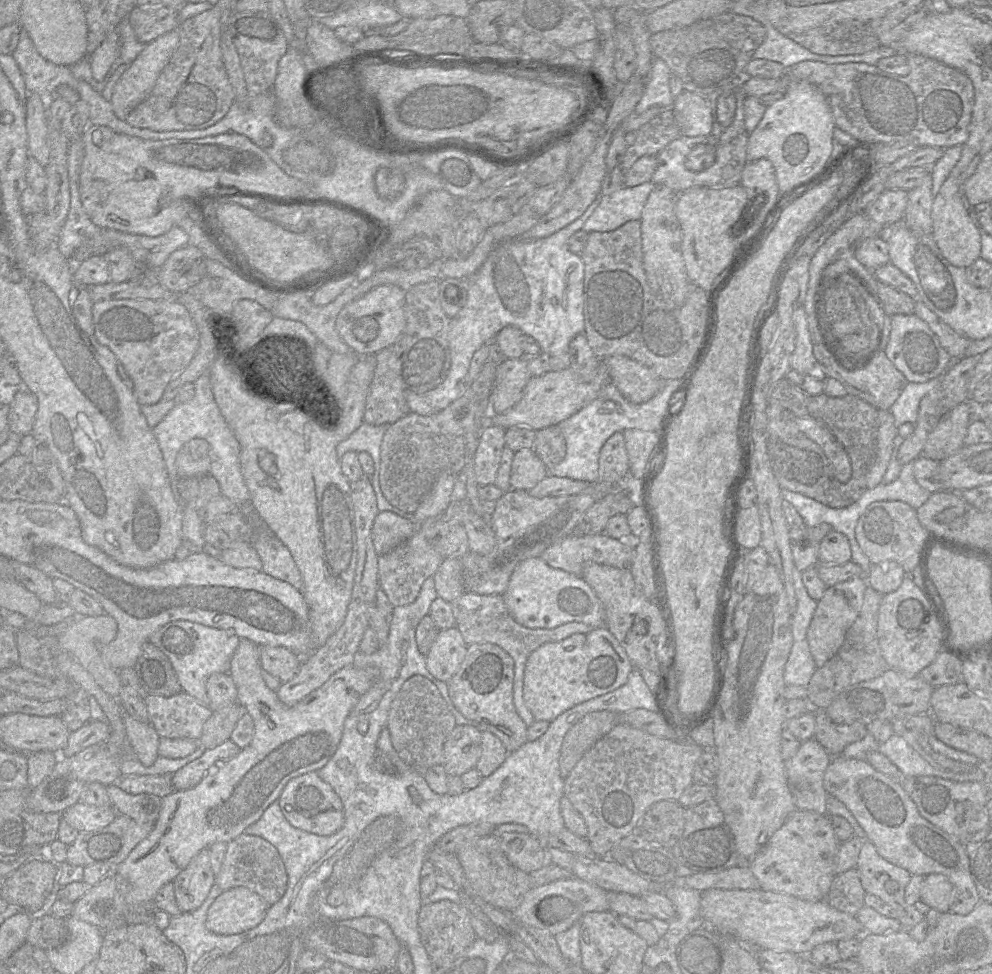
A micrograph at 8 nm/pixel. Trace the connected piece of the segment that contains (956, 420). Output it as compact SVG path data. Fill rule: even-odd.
M963 402L946 413L929 434L922 456L942 461L964 446L967 428L973 420L973 402Z

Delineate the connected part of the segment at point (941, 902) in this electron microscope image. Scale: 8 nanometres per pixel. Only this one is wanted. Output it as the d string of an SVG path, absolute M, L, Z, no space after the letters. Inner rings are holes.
M943 874L926 875L922 883L920 900L929 908L945 913L950 910L953 900L953 885Z

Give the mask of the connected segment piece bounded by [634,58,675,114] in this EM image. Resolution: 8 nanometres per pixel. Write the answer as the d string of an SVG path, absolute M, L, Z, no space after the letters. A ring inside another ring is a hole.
M653 59L650 72L646 77L643 96L634 109L635 113L641 114L653 106L665 109L672 107L675 98L669 87L671 75L672 71L662 59Z

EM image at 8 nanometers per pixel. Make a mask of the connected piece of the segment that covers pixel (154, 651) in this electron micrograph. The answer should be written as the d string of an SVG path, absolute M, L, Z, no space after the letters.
M149 642L143 645L134 670L146 696L170 697L182 691L169 658Z

